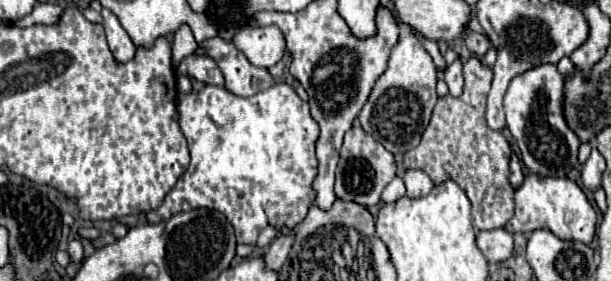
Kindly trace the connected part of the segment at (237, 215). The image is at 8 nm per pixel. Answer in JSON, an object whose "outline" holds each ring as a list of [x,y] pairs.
{"outline":[[[274,84],[250,98],[234,96],[224,86],[204,86],[200,92],[178,94],[176,100],[178,124],[184,132],[190,148],[190,166],[178,178],[176,186],[166,194],[164,202],[146,214],[150,224],[160,224],[172,214],[186,212],[190,208],[210,208],[222,212],[234,226],[236,242],[256,246],[260,230],[274,226],[294,228],[294,224],[306,218],[306,212],[316,200],[312,182],[318,174],[318,158],[314,144],[318,138],[318,124],[312,120],[308,104],[288,84]]]}

